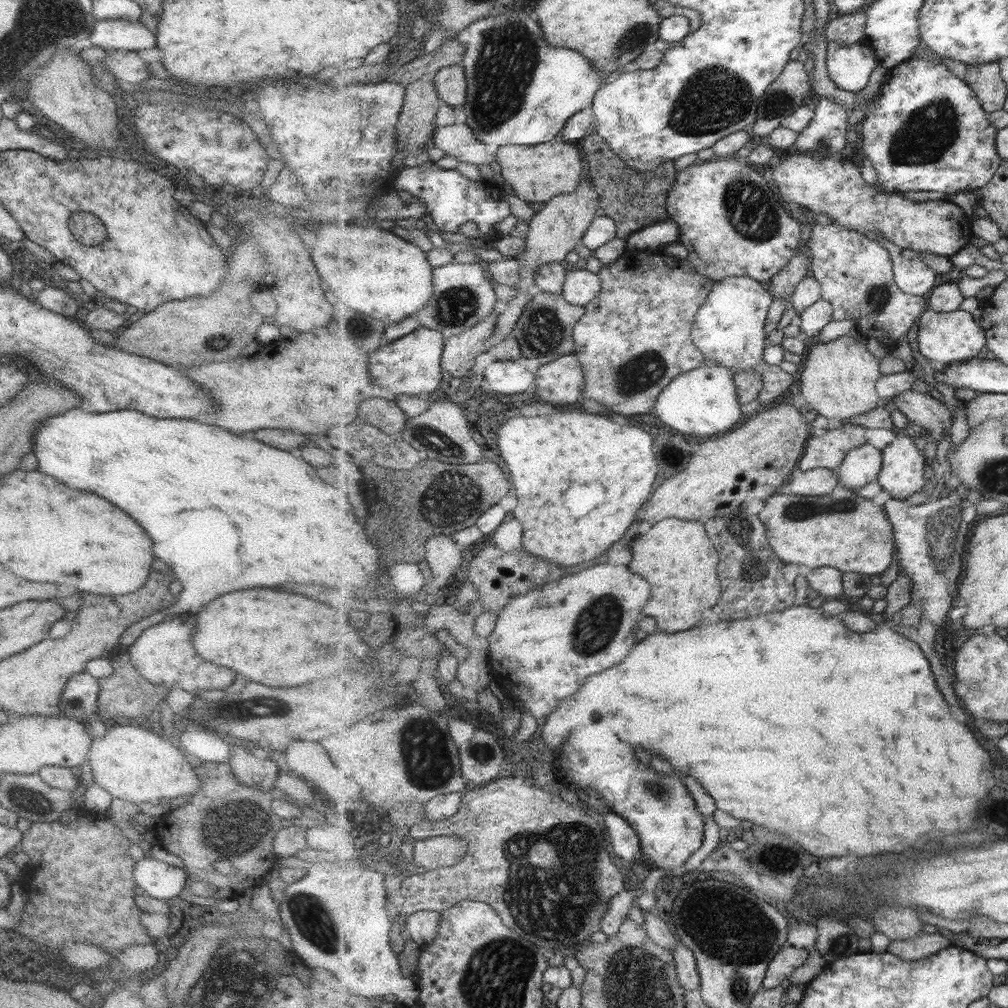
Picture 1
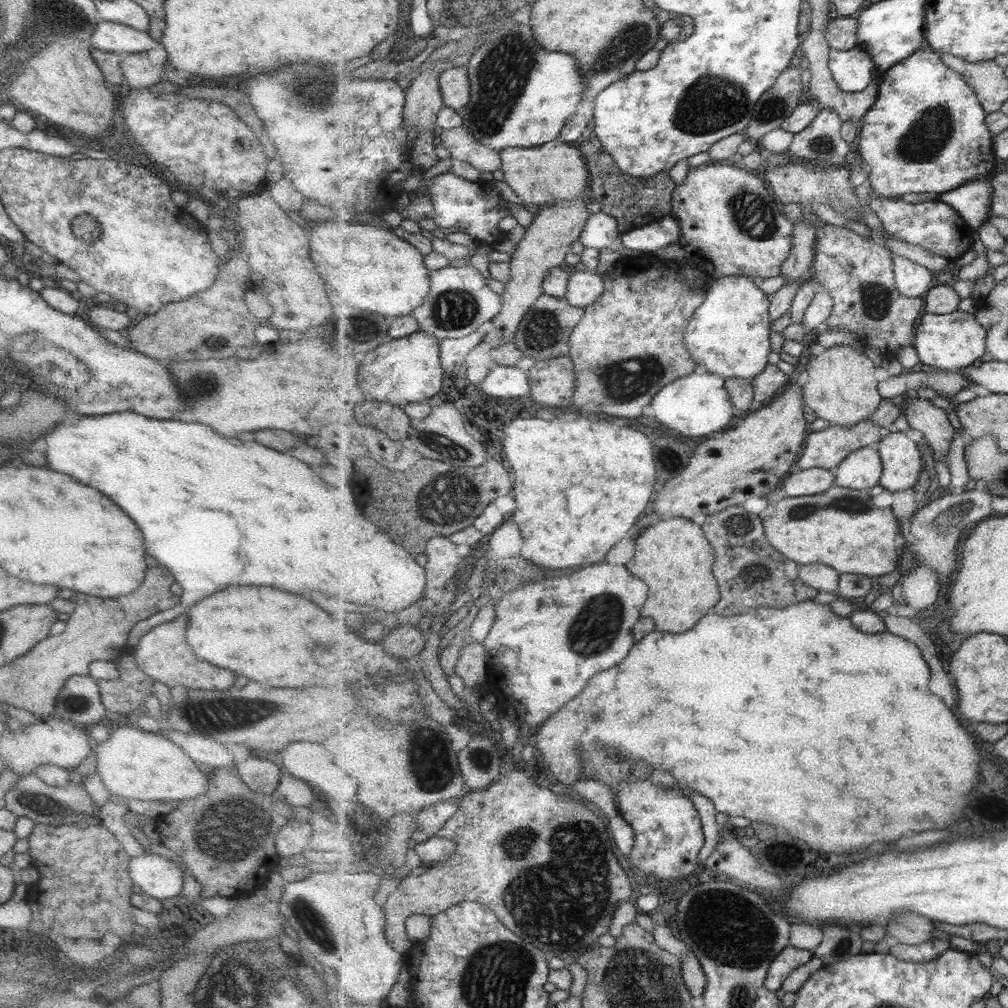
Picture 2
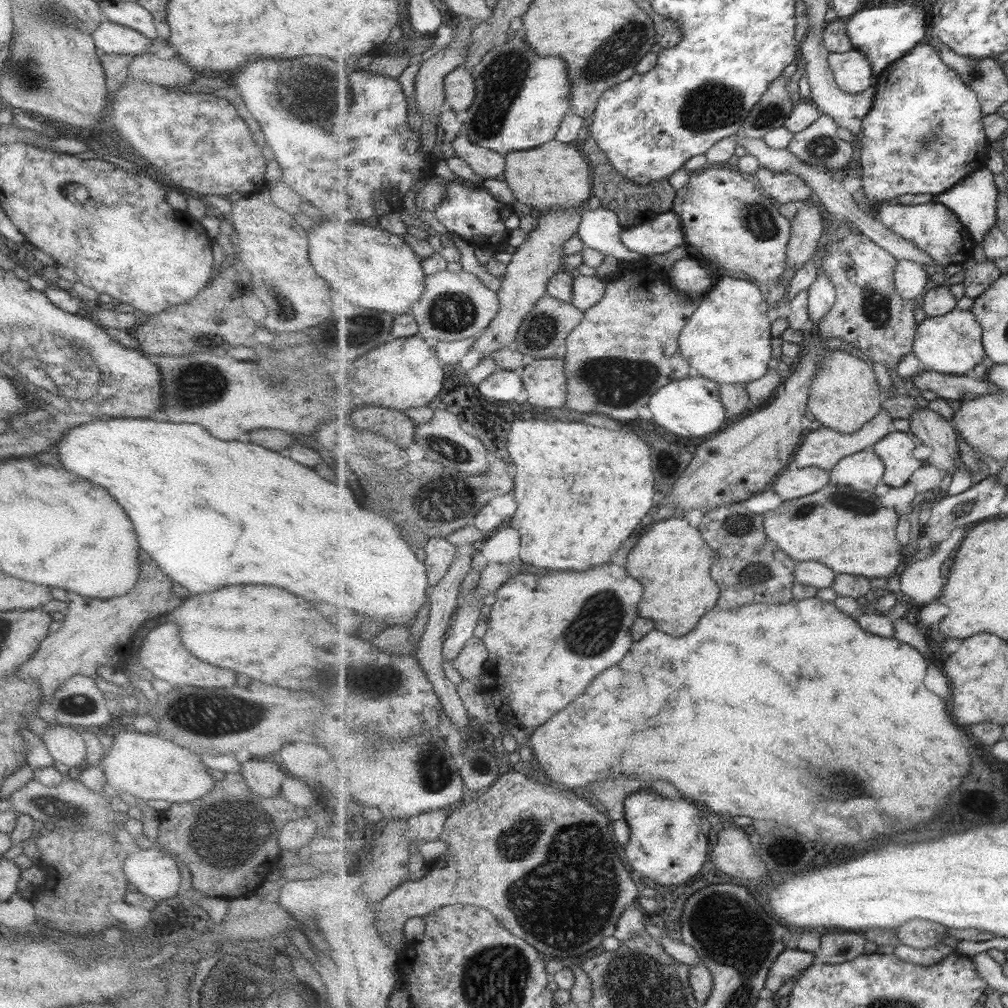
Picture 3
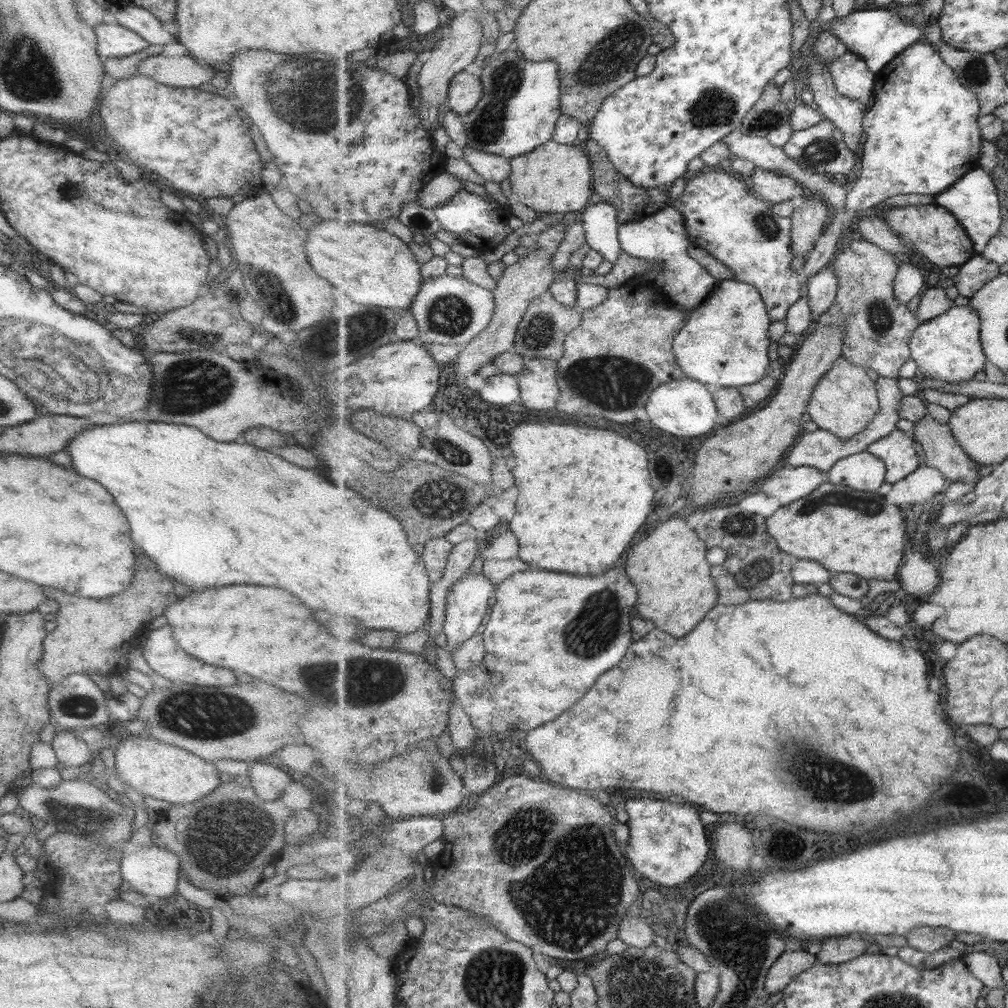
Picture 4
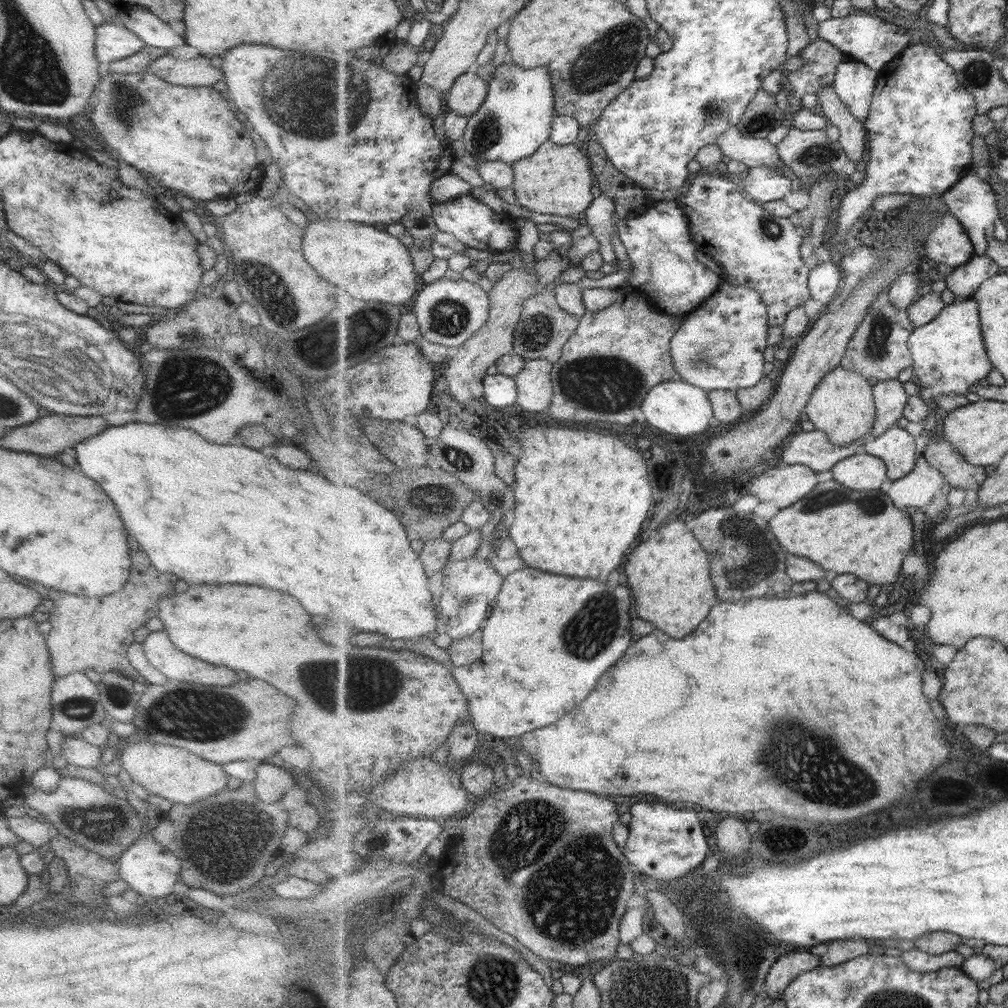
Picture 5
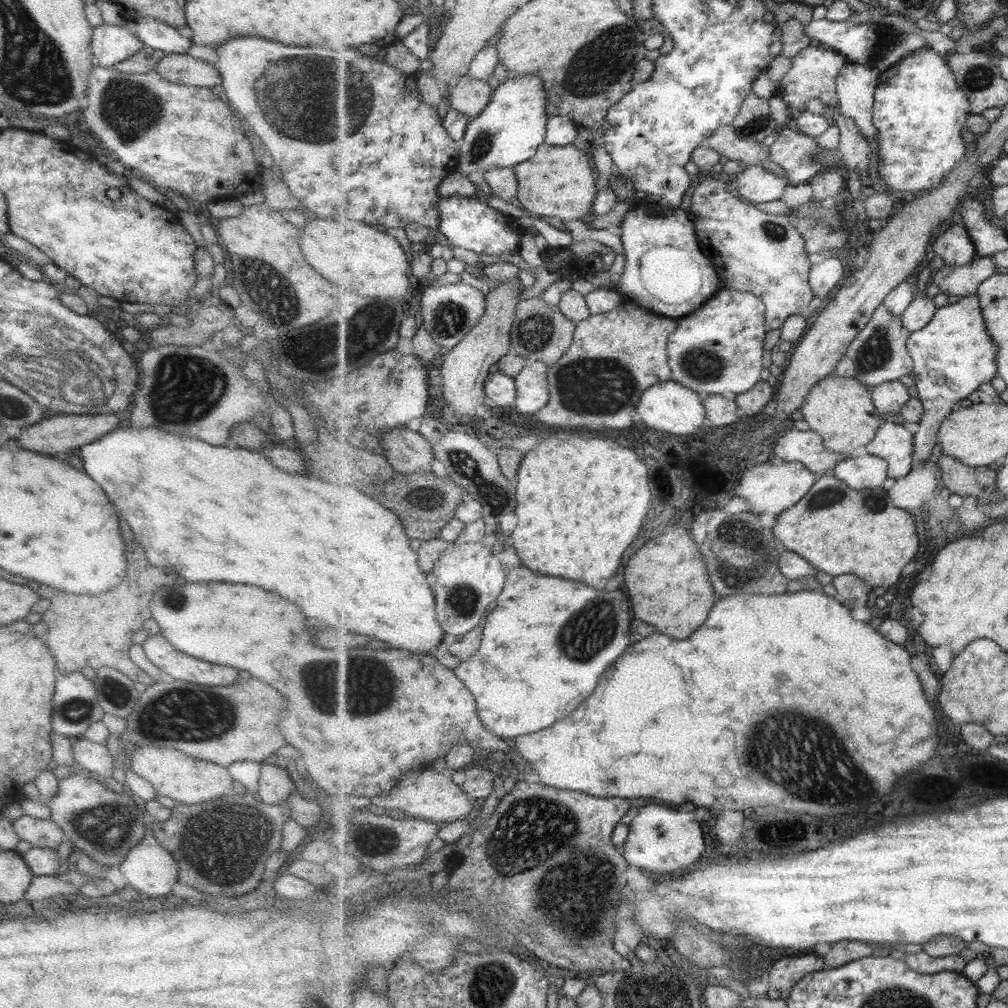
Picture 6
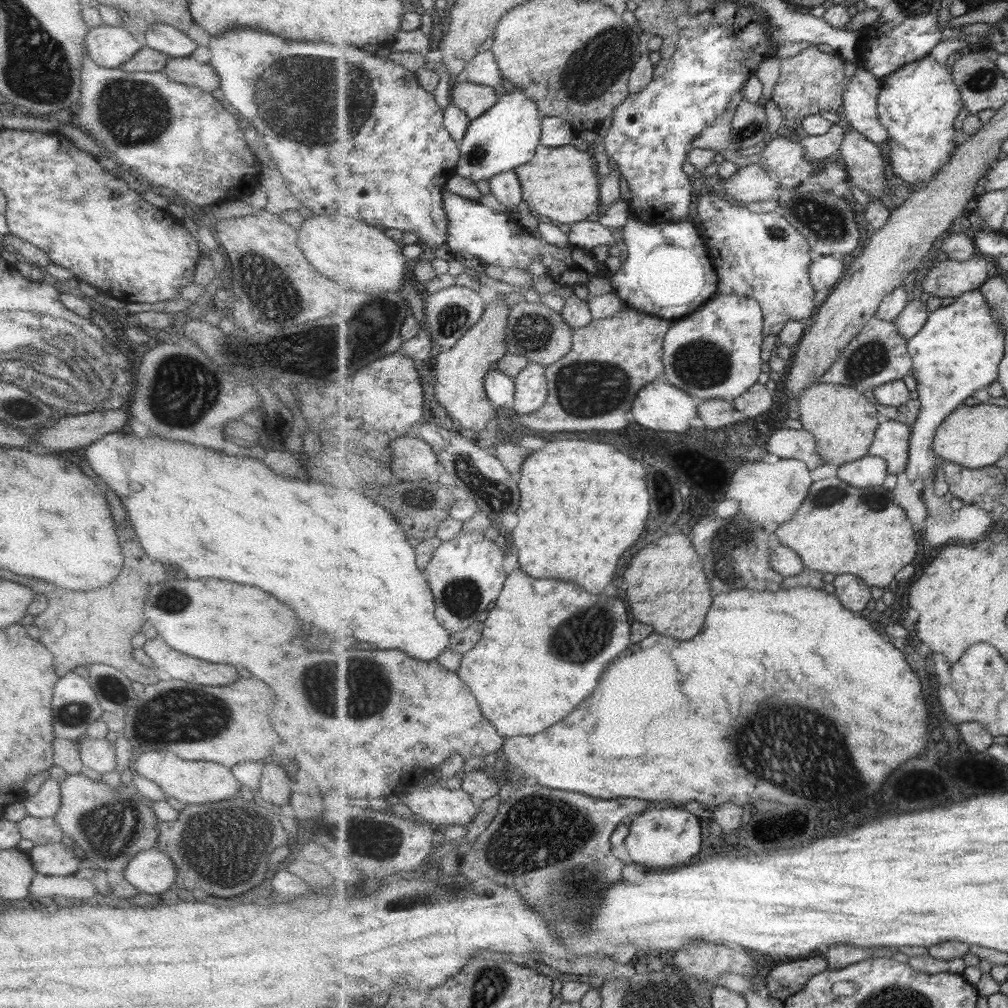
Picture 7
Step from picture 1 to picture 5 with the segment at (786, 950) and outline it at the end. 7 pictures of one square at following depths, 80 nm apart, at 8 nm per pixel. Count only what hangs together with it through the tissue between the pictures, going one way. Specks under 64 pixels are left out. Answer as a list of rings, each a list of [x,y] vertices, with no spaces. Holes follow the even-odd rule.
[[[790,952],[779,956],[766,978],[765,995],[777,1000],[783,999],[788,986],[800,974],[809,972],[822,964],[821,957],[810,952]]]

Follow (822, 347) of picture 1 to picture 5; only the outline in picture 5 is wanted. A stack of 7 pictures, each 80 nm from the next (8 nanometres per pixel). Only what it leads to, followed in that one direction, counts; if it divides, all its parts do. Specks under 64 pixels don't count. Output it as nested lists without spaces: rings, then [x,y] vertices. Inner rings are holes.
[[[840,365],[829,375],[825,376],[806,408],[809,420],[817,430],[826,432],[836,445],[850,445],[868,432],[874,430],[878,410],[873,400],[873,386],[867,377],[859,372],[845,370]]]

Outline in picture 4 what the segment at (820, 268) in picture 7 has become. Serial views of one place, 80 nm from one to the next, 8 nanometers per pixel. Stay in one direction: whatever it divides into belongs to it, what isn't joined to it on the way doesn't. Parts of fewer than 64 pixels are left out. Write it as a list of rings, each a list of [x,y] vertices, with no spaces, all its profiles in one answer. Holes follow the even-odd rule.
[[[826,267],[816,274],[805,285],[813,312],[818,312],[817,317],[826,319],[827,312],[835,303],[839,292],[839,283],[831,267]]]

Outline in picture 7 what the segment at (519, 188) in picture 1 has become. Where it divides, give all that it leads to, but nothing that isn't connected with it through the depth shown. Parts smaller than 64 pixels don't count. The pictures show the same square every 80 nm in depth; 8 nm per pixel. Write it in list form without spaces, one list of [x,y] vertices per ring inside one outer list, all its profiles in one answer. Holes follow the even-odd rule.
[[[540,145],[533,160],[517,167],[515,172],[523,189],[522,200],[535,214],[572,226],[575,222],[590,220],[602,211],[601,178],[590,150],[583,152],[571,145],[557,148]]]

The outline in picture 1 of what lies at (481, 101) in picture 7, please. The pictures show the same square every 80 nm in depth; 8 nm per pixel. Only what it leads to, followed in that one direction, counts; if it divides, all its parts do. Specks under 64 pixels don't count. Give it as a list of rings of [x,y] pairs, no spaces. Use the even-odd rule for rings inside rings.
[[[461,64],[435,68],[434,83],[441,100],[451,106],[461,106],[468,99],[468,77]]]

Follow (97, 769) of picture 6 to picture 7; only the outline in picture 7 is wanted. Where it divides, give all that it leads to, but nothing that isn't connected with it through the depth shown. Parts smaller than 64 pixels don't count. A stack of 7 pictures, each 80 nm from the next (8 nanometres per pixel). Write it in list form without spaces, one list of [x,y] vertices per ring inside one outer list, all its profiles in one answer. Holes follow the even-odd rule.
[[[84,738],[77,741],[77,747],[84,770],[95,771],[99,775],[115,770],[114,746],[111,746],[105,738]]]

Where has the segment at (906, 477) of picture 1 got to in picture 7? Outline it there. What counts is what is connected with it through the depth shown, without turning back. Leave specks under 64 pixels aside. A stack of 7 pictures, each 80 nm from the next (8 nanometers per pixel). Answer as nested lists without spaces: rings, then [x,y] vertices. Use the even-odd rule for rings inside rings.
[[[886,420],[879,425],[876,432],[876,438],[870,448],[869,455],[880,456],[888,462],[888,472],[896,476],[905,473],[908,470],[908,464],[910,461],[909,451],[910,444],[912,443],[912,431],[913,429],[899,421]]]

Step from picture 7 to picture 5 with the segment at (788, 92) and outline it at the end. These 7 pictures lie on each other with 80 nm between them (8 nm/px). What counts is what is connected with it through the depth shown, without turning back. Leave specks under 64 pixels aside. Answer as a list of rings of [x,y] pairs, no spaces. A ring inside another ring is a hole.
[[[820,36],[806,46],[800,56],[807,62],[787,76],[785,86],[790,95],[797,98],[817,95],[821,89],[834,86],[837,66],[847,60],[847,54],[836,44]]]

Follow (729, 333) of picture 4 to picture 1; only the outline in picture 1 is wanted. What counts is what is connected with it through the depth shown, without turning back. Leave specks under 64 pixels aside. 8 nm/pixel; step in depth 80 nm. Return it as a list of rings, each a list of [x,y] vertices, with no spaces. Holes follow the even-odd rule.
[[[729,276],[717,281],[693,327],[694,343],[704,352],[705,360],[725,366],[735,374],[754,370],[764,360],[769,342],[765,327],[774,303],[772,295],[761,281],[751,277]]]

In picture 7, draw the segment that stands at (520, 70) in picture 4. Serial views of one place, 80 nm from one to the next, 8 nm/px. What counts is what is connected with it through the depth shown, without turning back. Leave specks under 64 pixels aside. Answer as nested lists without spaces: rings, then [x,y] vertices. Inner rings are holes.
[[[515,86],[510,92],[506,92],[482,117],[472,119],[467,129],[465,138],[459,143],[461,149],[458,174],[470,178],[473,182],[490,180],[492,176],[500,172],[516,169],[527,164],[536,155],[537,147],[541,144],[544,131],[543,114],[536,100],[533,100],[523,87]]]

